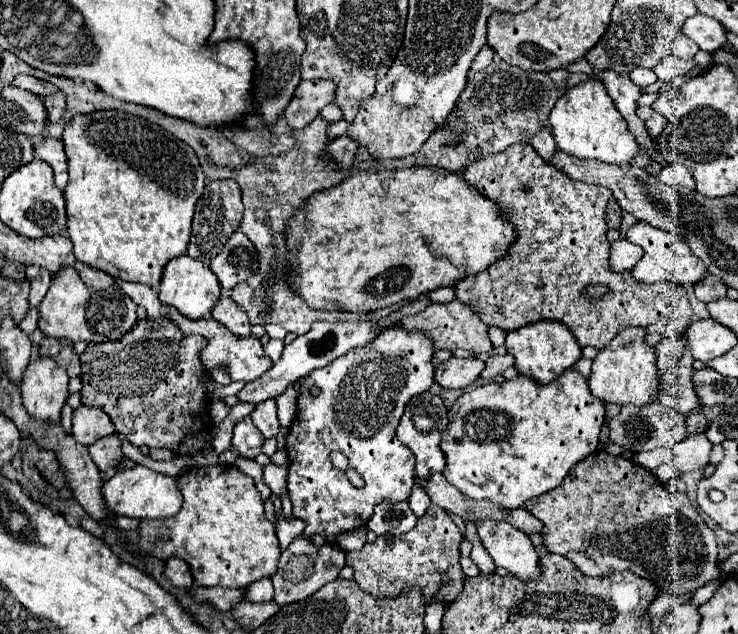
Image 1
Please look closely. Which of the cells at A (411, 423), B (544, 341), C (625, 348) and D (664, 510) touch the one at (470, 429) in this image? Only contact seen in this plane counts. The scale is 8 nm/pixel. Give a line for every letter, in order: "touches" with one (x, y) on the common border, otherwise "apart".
A: touches (439, 443)
B: touches (544, 383)
C: touches (592, 393)
D: touches (561, 481)

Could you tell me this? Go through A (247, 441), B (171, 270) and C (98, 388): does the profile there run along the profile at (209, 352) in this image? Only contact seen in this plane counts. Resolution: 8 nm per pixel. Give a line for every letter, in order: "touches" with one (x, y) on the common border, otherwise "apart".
A: apart
B: touches (182, 312)
C: touches (191, 334)

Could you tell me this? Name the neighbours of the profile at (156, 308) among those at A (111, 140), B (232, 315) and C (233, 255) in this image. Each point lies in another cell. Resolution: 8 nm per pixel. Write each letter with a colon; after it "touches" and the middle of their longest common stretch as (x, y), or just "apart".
A: touches (136, 282)
B: apart
C: apart

